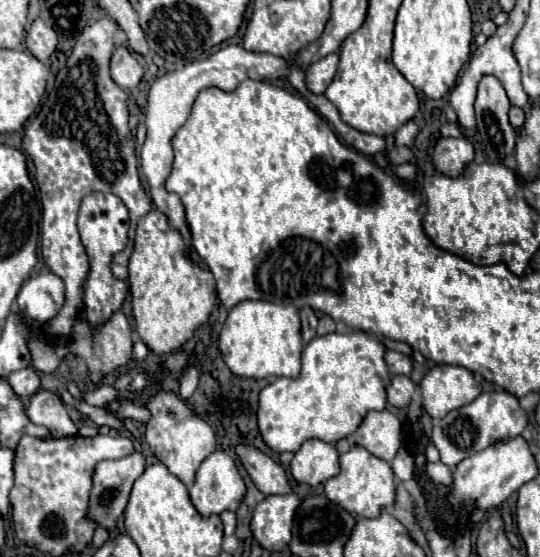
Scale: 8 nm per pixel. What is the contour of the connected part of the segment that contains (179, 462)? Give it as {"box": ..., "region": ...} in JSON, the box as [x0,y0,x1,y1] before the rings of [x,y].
{"box":[145,391,215,487],"region":[[[159,391],[147,401],[147,409],[151,411],[151,421],[147,423],[145,441],[151,447],[153,455],[173,473],[177,475],[187,487],[193,485],[197,467],[201,461],[215,451],[215,433],[213,429],[199,417],[191,413],[191,409],[175,395],[167,391]]]}

